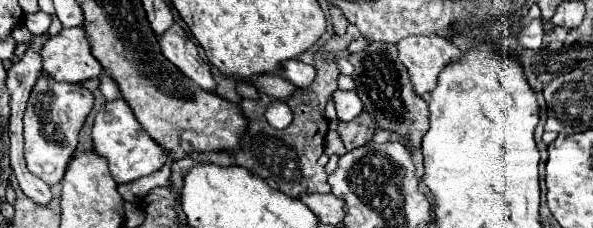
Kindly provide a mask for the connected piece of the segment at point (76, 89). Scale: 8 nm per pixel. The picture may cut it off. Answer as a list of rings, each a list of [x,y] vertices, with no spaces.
[[[44,74],[38,78],[24,112],[24,156],[28,170],[34,176],[42,178],[50,186],[62,182],[66,164],[78,146],[78,132],[90,114],[92,104],[92,92],[84,90],[80,84],[56,82]]]

